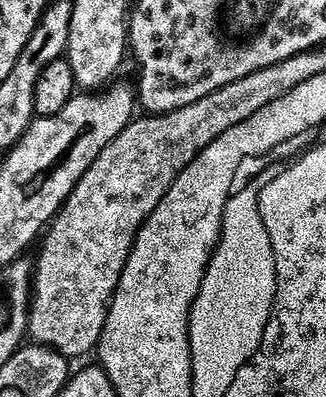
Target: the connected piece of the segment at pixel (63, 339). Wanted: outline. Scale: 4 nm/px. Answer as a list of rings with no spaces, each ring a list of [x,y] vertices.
[[[240,85],[219,88],[219,90],[213,92],[213,94],[201,98],[199,102],[189,104],[189,106],[185,106],[181,109],[167,112],[166,114],[151,114],[149,118],[138,117],[129,124],[127,130],[123,130],[115,141],[109,143],[108,146],[100,152],[99,158],[93,161],[83,178],[76,184],[73,193],[65,199],[65,204],[62,205],[57,215],[53,217],[39,244],[41,253],[38,254],[37,260],[35,259],[35,275],[32,278],[33,295],[31,297],[31,311],[27,323],[28,335],[32,337],[32,339],[34,336],[34,338],[37,339],[34,341],[36,341],[38,345],[53,348],[66,358],[85,356],[88,352],[90,355],[90,353],[96,349],[97,344],[101,341],[101,331],[105,329],[106,312],[109,309],[110,301],[113,299],[118,282],[120,282],[121,272],[125,269],[125,264],[129,260],[129,253],[133,251],[133,243],[137,237],[137,230],[145,224],[145,221],[148,220],[151,213],[157,209],[159,202],[169,191],[170,186],[177,180],[178,174],[187,168],[190,162],[192,162],[202,150],[209,146],[215,138],[221,137],[227,130],[233,129],[239,123],[257,114],[261,105],[258,92],[255,90],[241,89],[243,88]]]

